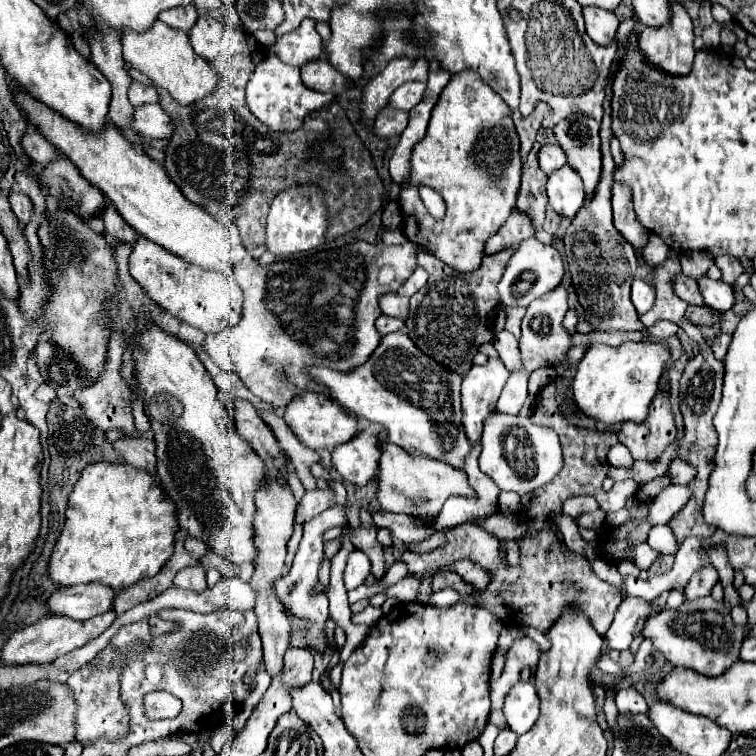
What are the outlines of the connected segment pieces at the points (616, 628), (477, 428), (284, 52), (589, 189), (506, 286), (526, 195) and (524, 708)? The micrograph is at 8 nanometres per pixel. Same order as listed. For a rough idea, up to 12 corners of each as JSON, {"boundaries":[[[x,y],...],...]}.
{"boundaries":[[[668,594],[654,600],[624,598],[606,632],[612,650],[628,650],[634,628],[658,608]],[[500,358],[462,382],[462,424],[472,442],[510,372]],[[306,18],[270,46],[282,62],[300,68],[324,54],[316,22]],[[574,114],[554,126],[592,200],[602,174],[600,124]],[[536,236],[520,242],[498,284],[500,304],[528,306],[556,288],[562,256]],[[532,150],[522,166],[516,208],[544,224],[548,176]],[[532,682],[514,684],[502,708],[508,728],[528,732],[540,700]]]}

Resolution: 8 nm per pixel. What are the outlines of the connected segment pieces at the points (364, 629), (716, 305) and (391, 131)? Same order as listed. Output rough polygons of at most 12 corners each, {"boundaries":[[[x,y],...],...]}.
{"boundaries":[[[367,625],[350,626],[339,663],[345,664],[370,631]],[[700,276],[704,304],[726,312],[734,306],[730,284]],[[382,108],[374,120],[374,136],[400,136],[408,112]]]}

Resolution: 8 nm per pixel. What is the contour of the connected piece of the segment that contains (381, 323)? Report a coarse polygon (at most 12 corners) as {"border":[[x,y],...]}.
{"border":[[380,316],[376,330],[384,336],[404,327],[402,320]]}

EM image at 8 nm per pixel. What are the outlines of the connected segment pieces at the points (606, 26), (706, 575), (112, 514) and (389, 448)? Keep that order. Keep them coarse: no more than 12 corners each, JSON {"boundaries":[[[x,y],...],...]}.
{"boundaries":[[[582,8],[586,32],[596,44],[610,44],[620,20],[602,8]],[[704,566],[684,588],[686,600],[710,596],[718,572]],[[90,464],[50,556],[48,610],[88,620],[172,556],[146,472]],[[380,444],[382,510],[434,522],[450,496],[474,497],[462,470]]]}

